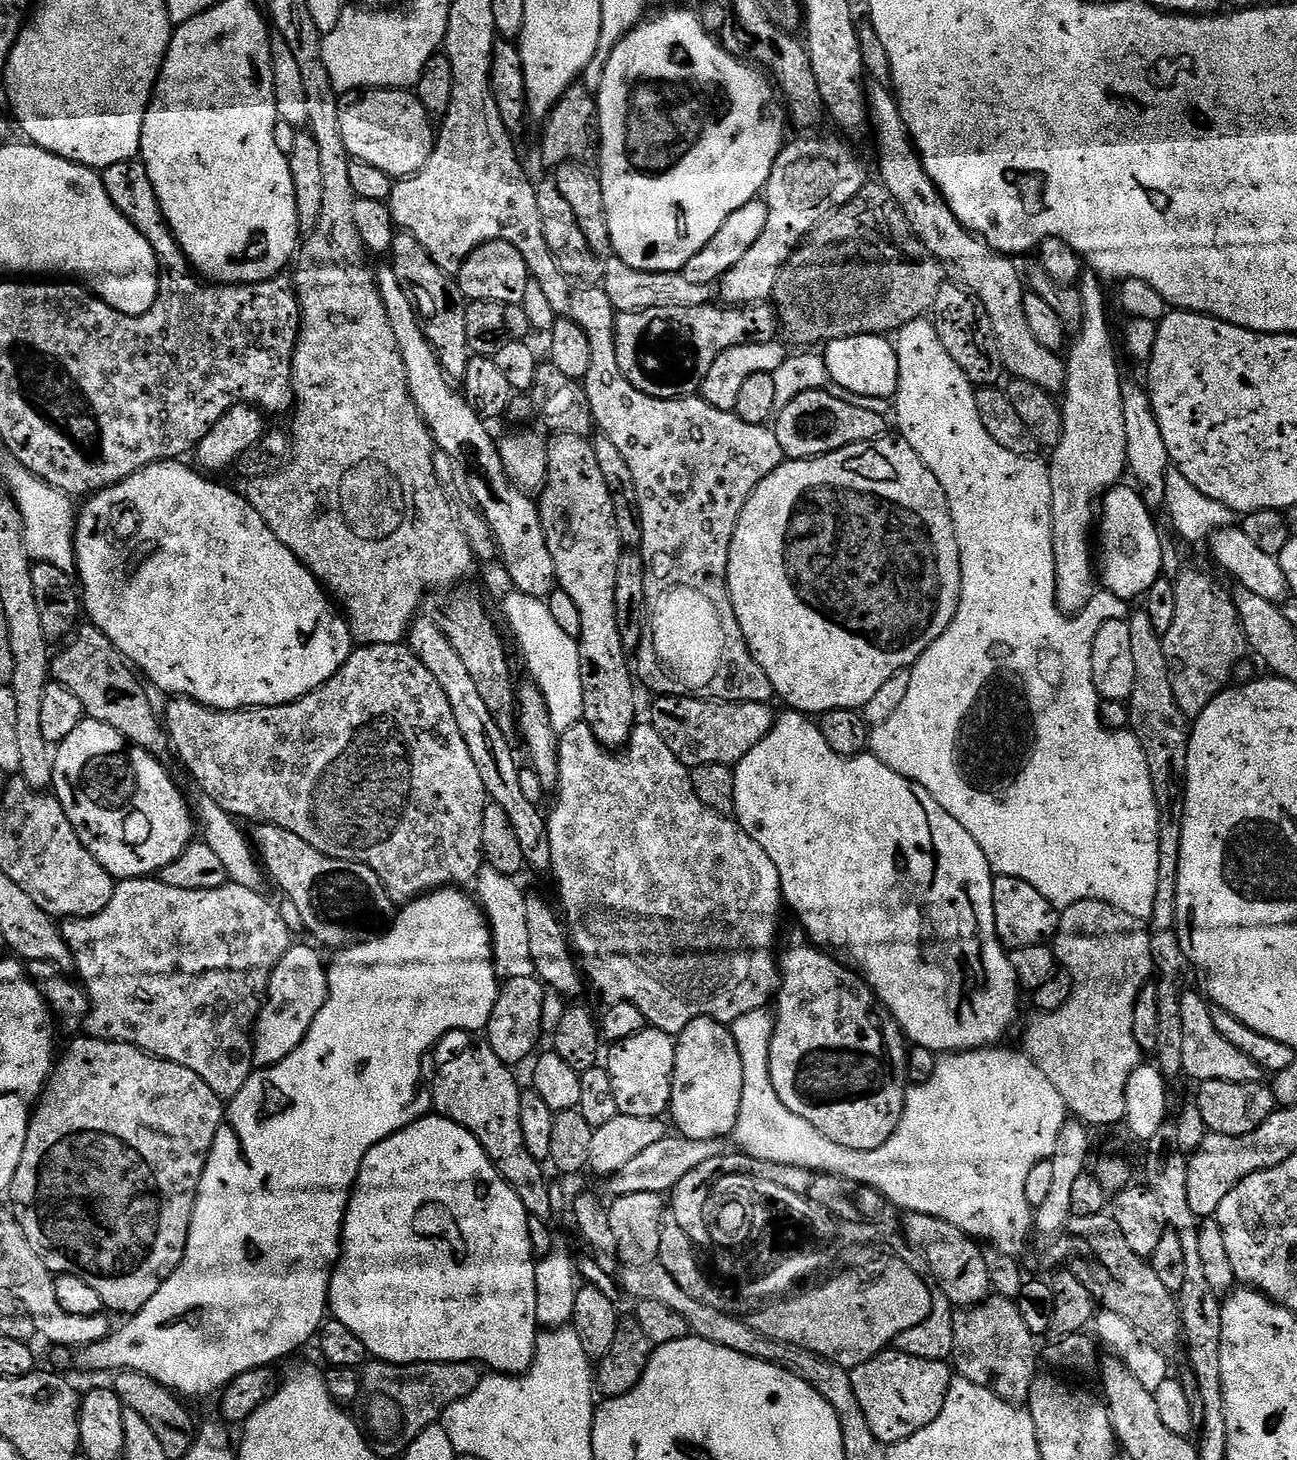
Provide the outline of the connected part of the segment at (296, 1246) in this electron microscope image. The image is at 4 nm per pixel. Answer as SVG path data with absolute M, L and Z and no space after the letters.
M449 886L446 888L437 888L436 891L429 892L427 896L420 896L417 900L411 900L409 904L403 905L403 907L397 911L392 923L389 924L387 929L381 932L379 936L368 940L365 944L356 944L353 948L345 948L337 951L335 955L333 955L336 957L330 960L330 963L327 965L328 1000L322 1006L322 1010L318 1010L318 1014L314 1018L314 1022L310 1026L306 1038L302 1038L300 1045L298 1045L289 1056L282 1058L282 1062L272 1064L268 1068L253 1071L251 1078L246 1082L246 1086L242 1086L242 1090L238 1090L238 1094L227 1101L226 1126L218 1130L218 1134L214 1138L214 1146L208 1155L206 1170L202 1174L202 1182L198 1186L196 1205L194 1206L194 1218L190 1222L190 1234L186 1242L186 1254L182 1258L180 1268L174 1270L174 1274L170 1274L170 1278L166 1278L166 1282L158 1290L158 1294L154 1294L154 1298L150 1298L150 1302L146 1302L146 1306L142 1306L142 1310L135 1313L135 1315L129 1319L132 1320L129 1324L124 1325L117 1333L115 1331L107 1340L100 1340L96 1344L89 1344L81 1351L84 1352L80 1356L80 1362L78 1362L81 1369L87 1371L110 1371L115 1369L126 1372L141 1372L150 1378L154 1378L160 1384L165 1384L167 1388L172 1389L173 1392L179 1394L181 1397L189 1398L188 1396L212 1395L212 1397L215 1397L217 1394L223 1392L224 1387L238 1374L246 1374L246 1370L267 1368L275 1365L275 1360L284 1360L287 1356L294 1355L303 1344L308 1344L311 1340L313 1343L314 1337L320 1331L321 1324L324 1323L330 1312L328 1307L328 1291L330 1290L330 1282L332 1281L332 1273L335 1269L336 1262L340 1259L340 1246L344 1235L344 1215L348 1209L348 1199L352 1197L352 1186L356 1183L356 1179L360 1173L362 1158L366 1158L368 1151L374 1146L378 1146L378 1142L390 1138L395 1132L402 1130L407 1124L411 1124L413 1120L419 1120L421 1116L425 1115L426 1108L423 1108L420 1104L416 1104L412 1109L408 1109L412 1104L412 1099L416 1096L416 1083L420 1080L420 1059L422 1059L427 1052L429 1055L430 1050L435 1049L436 1045L439 1044L441 1038L443 1038L447 1032L465 1031L476 1034L481 1030L487 1029L488 1023L490 1022L490 1014L494 1014L494 1006L500 997L501 981L497 977L493 964L493 932L489 928L488 919L480 904L477 903L471 895L468 897L464 892L467 891L461 890L456 886Z

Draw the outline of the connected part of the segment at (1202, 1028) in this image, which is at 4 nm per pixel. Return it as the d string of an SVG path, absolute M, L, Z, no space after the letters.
M1186 990L1182 996L1182 1064L1183 1073L1195 1082L1230 1081L1243 1084L1258 1084L1265 1079L1266 1073L1246 1054L1227 1042L1214 1028L1211 1007L1207 999L1200 993Z

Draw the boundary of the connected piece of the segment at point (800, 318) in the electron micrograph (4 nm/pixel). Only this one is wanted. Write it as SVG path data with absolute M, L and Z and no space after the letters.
M869 182L846 206L831 212L788 259L782 274L778 274L771 303L780 315L785 337L804 344L800 346L824 346L829 341L851 336L892 334L912 320L927 317L944 283L945 265L916 237L894 194L882 183Z

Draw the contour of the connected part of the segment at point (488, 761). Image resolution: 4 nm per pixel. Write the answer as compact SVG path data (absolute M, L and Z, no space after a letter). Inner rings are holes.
M424 614L412 621L408 629L406 643L413 654L438 678L438 686L446 690L446 698L450 698L450 708L454 710L454 718L458 718L458 730L462 730L462 739L470 749L470 758L474 758L474 766L478 766L478 774L482 784L486 786L489 799L506 811L513 829L517 831L518 843L521 844L525 865L534 871L547 875L552 869L550 858L550 840L547 819L539 808L530 800L520 778L520 768L516 765L516 756L512 753L509 733L503 732L482 702L482 694L478 694L478 686L474 686L474 678L466 671L462 658L450 646L450 638L438 630L431 615Z

